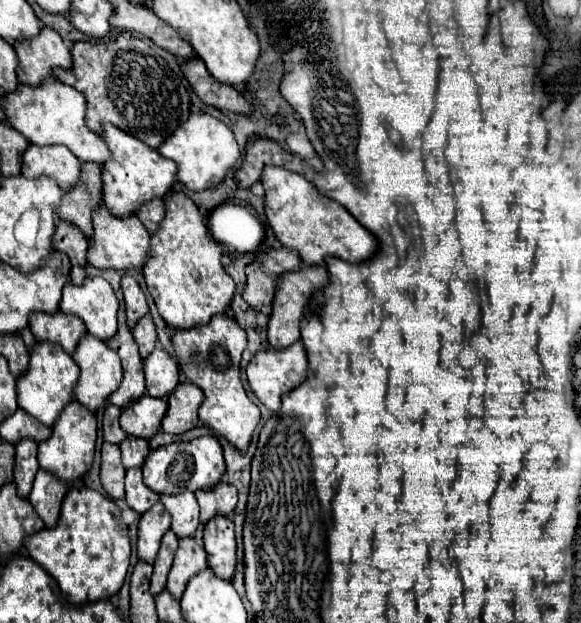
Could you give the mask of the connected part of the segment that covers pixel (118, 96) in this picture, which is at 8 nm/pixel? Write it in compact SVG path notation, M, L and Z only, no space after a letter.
M120 34L114 42L104 42L104 44L76 42L72 48L72 60L74 60L74 66L70 70L56 68L54 76L60 82L64 82L84 94L84 98L88 102L86 126L96 134L102 134L104 124L114 124L120 130L128 132L130 136L142 140L150 148L158 150L158 146L168 136L172 136L172 132L178 128L178 124L186 122L190 116L190 94L184 86L184 80L182 80L184 76L180 72L178 60L170 52L154 48L148 38Z

